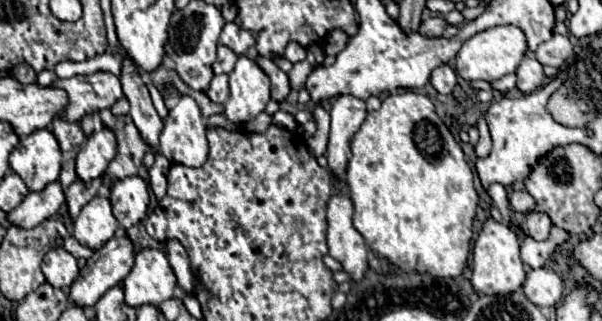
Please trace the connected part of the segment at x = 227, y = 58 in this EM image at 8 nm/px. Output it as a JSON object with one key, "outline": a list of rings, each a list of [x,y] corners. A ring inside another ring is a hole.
{"outline":[[[218,47],[218,57],[216,57],[216,61],[214,61],[214,65],[212,65],[212,71],[218,75],[218,73],[230,73],[232,69],[234,69],[234,63],[236,63],[236,59],[238,59],[238,55],[236,53],[232,53],[228,47]]]}

